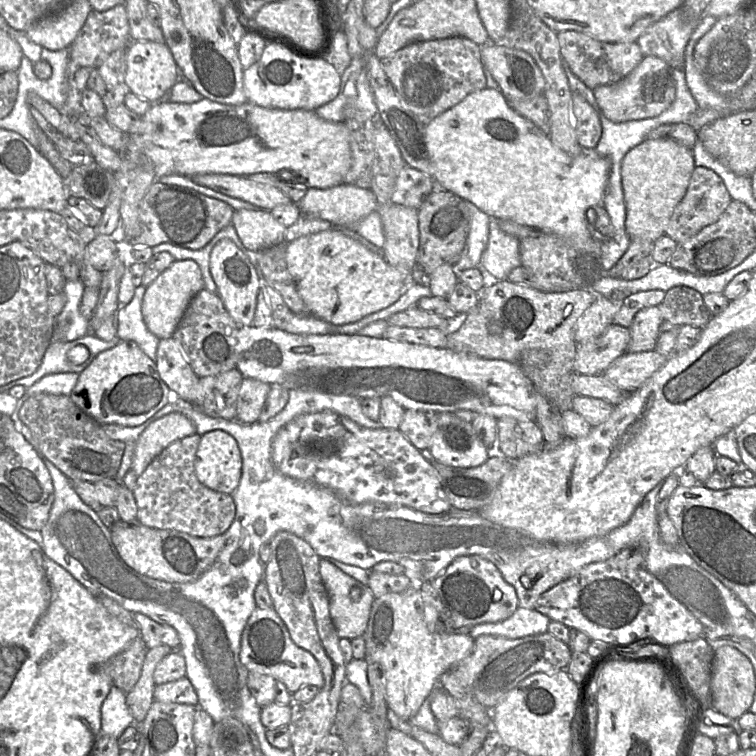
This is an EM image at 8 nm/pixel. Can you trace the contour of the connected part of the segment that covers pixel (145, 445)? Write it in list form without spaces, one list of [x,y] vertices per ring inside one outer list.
[[[171,412],[152,422],[135,443],[131,469],[141,475],[149,463],[175,440],[196,433],[194,423],[185,415]]]

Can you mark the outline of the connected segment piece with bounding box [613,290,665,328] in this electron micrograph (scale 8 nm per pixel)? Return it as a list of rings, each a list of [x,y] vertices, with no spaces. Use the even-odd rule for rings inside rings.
[[[647,290],[632,293],[618,303],[613,324],[629,328],[637,312],[644,308],[658,306],[664,299],[663,290]]]

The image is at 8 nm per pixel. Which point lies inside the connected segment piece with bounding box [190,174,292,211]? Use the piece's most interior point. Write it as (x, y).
(266, 197)

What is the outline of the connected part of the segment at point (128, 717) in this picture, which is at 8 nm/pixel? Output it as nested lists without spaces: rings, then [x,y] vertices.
[[[112,685],[101,705],[101,732],[116,739],[135,722],[126,703],[126,693]]]

